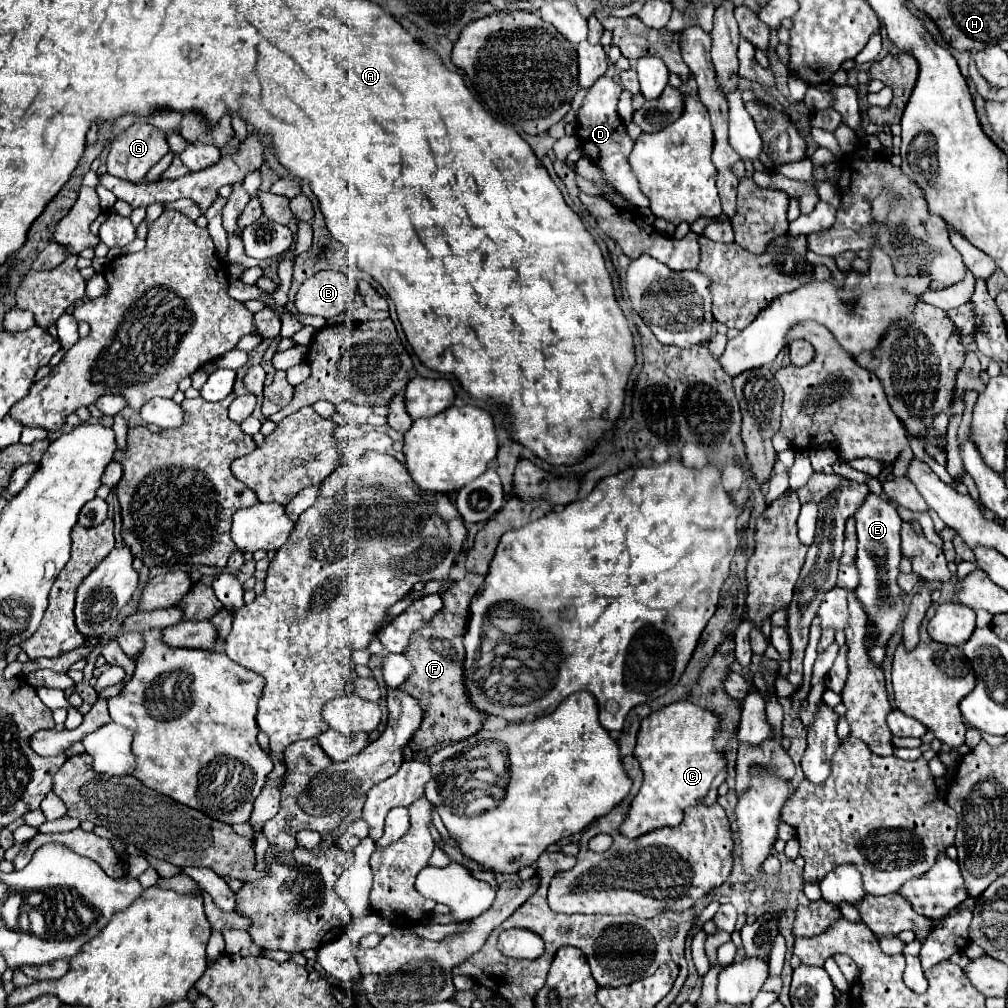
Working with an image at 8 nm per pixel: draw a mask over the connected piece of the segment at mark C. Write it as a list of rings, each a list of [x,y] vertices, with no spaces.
[[[689,700],[673,702],[641,720],[633,756],[643,770],[643,784],[631,802],[627,818],[621,822],[623,826],[619,826],[619,834],[639,838],[657,828],[679,826],[687,806],[709,806],[717,802],[717,788],[727,778],[727,762],[725,754],[717,754],[713,748],[715,734],[719,734],[719,720],[715,720],[715,714],[709,714],[709,710]]]

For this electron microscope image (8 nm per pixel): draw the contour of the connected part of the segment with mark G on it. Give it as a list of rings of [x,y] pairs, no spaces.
[[[137,122],[111,140],[107,172],[129,182],[141,182],[169,146],[165,134],[147,122]]]

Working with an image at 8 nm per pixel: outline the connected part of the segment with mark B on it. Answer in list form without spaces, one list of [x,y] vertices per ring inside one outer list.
[[[317,272],[305,280],[295,296],[295,306],[301,314],[335,318],[353,310],[357,282],[341,272]]]

